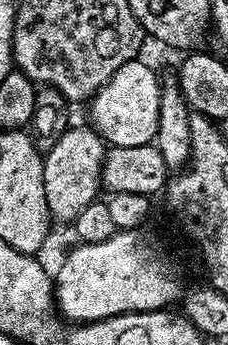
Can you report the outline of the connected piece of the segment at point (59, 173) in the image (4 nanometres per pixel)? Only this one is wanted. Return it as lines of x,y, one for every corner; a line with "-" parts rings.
91,126
68,127
61,138
57,138
57,142
46,149
43,157
43,189
52,221
60,220
70,225
87,206
97,200
100,195
98,192
101,192
104,155
105,141

